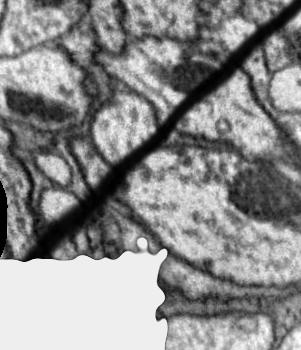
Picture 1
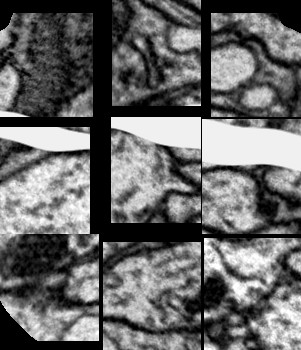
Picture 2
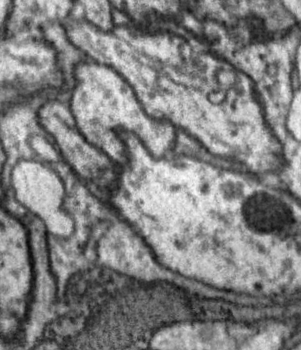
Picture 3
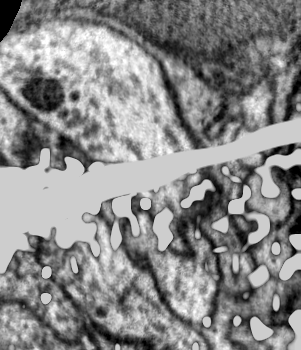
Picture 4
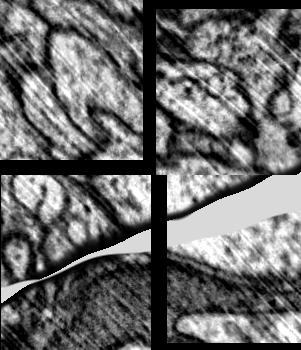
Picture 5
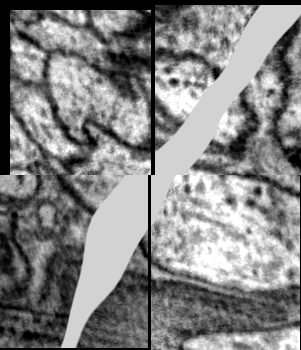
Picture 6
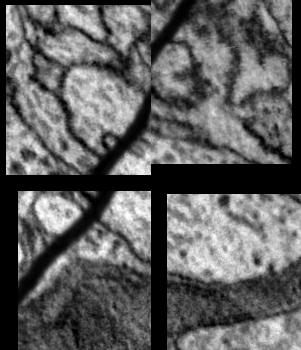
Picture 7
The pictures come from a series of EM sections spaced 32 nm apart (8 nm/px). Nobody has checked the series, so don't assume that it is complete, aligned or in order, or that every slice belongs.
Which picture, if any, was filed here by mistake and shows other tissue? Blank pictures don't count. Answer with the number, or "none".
none

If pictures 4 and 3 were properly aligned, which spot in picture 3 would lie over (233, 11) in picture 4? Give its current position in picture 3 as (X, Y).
(102, 341)

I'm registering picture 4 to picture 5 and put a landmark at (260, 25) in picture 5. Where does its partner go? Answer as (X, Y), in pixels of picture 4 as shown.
(10, 298)

